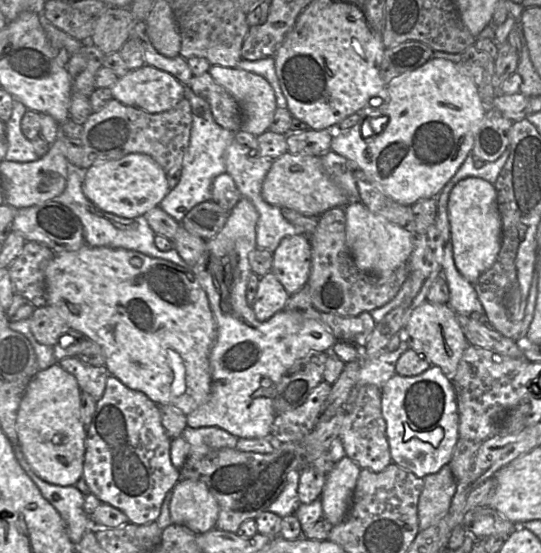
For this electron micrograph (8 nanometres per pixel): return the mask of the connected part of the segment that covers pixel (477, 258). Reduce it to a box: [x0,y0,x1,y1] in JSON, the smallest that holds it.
[448,177,502,284]

